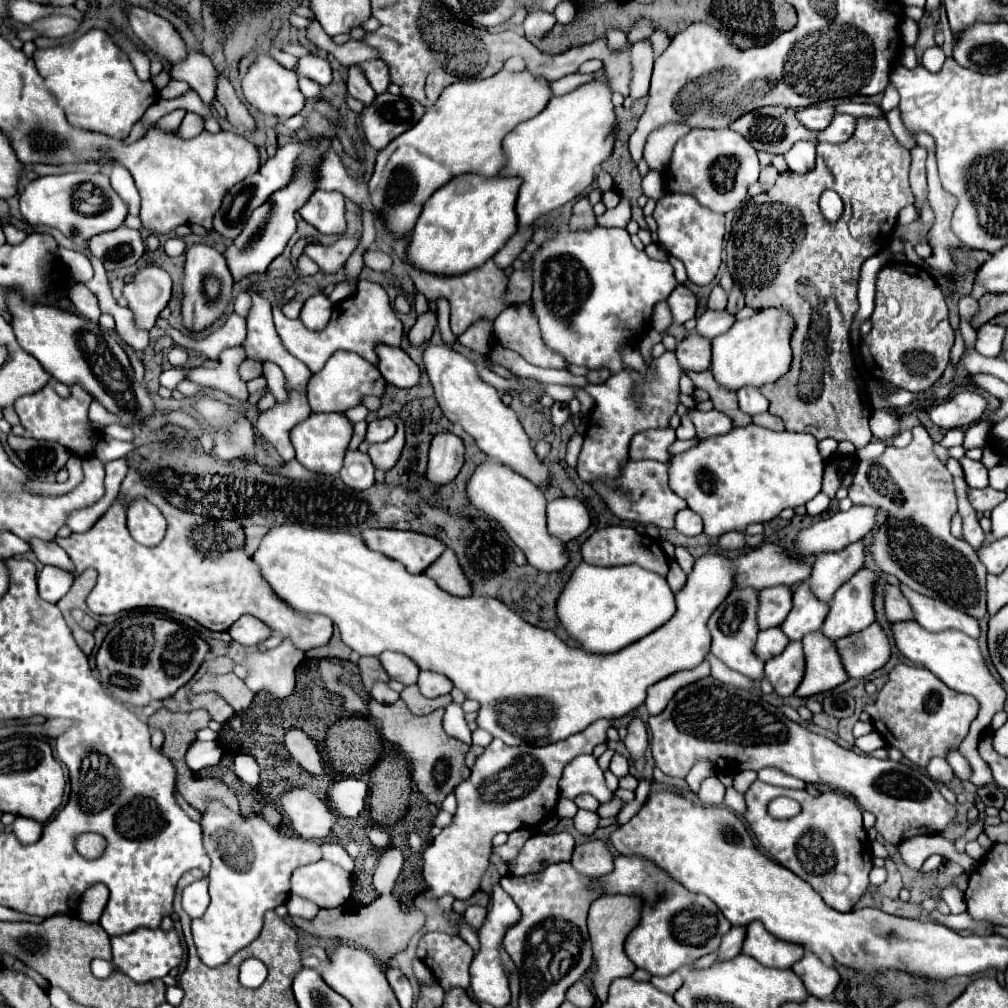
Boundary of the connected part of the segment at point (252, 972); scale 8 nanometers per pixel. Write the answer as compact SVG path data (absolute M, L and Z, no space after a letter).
M248 958L246 962L240 964L240 984L248 988L258 988L268 976L268 970L262 960L258 958Z

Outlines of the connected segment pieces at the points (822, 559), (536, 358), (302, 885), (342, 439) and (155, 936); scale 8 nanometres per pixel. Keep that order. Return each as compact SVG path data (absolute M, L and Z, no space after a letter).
M858 540L848 544L842 550L820 554L814 562L814 572L808 578L808 584L812 586L814 594L820 600L832 600L834 592L860 568L864 568L866 562L866 542Z
M530 304L508 306L494 322L496 342L504 348L518 352L526 362L540 368L564 368L566 362L560 354L548 350L542 342L538 320Z
M318 860L296 868L290 884L292 894L308 898L320 908L336 908L352 894L350 874L342 866L328 860Z
M312 412L306 420L296 424L290 432L290 440L296 450L296 460L318 474L338 474L352 438L354 424L344 414L316 414Z
M138 928L132 934L122 934L112 938L112 960L95 959L91 963L91 971L97 978L108 978L112 972L122 972L134 982L150 982L154 978L164 978L172 968L176 968L183 958L183 948L176 930L148 930Z

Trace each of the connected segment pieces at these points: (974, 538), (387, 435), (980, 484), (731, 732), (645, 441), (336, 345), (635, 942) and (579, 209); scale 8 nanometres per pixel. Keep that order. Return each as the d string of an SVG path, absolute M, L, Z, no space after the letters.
M956 478L954 480L956 484L956 494L958 494L958 512L962 516L962 522L964 522L964 540L974 546L974 550L978 551L978 548L982 546L985 539L985 533L978 524L978 516L976 516L976 510L968 504L968 498L966 498L966 484L962 478Z
M390 418L372 420L372 422L368 424L368 432L366 432L364 442L360 444L360 450L362 450L362 452L366 452L366 450L368 450L372 444L390 440L390 438L394 436L394 432L396 432L396 428L394 428L394 422L392 422Z
M962 458L960 464L964 468L964 478L966 478L968 486L972 486L972 488L986 488L988 486L988 470L982 462Z
M712 676L680 688L658 716L648 718L648 728L656 766L668 776L684 778L698 760L710 760L716 774L728 776L772 766L806 784L824 784L850 794L862 810L878 818L878 834L894 846L916 834L940 834L956 818L956 806L948 804L934 780L920 770L846 750L834 740L792 722L754 692L726 684L724 694L724 684Z
M666 426L666 428L652 428L652 430L644 430L638 432L628 448L628 456L630 460L660 460L660 462L668 462L670 454L668 454L668 446L676 440L674 428Z
M362 280L358 284L358 292L352 298L342 300L340 304L334 306L332 312L332 320L328 322L328 326L324 330L312 332L308 328L304 328L304 324L300 320L290 320L282 314L282 302L276 302L276 306L272 308L274 314L274 324L276 330L282 338L282 344L286 346L286 350L290 350L298 360L302 360L312 374L320 372L322 366L326 364L326 360L336 352L336 350L348 350L354 352L362 358L366 358L368 362L376 364L376 354L374 354L374 346L378 342L386 342L392 346L400 346L402 340L402 322L396 318L392 306L390 306L390 298L386 294L386 290L380 284L374 282L366 282Z
M618 856L614 860L614 872L598 878L598 884L604 886L606 894L636 894L644 900L642 920L628 934L624 952L636 968L652 976L668 976L700 956L716 952L720 938L730 930L730 922L708 896L690 892L644 858Z
M584 196L572 208L570 228L572 230L582 230L582 228L592 228L592 226L596 226L596 216L594 216L594 210L592 210L590 200Z

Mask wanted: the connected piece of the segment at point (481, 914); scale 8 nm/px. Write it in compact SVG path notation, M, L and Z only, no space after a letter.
M470 906L464 916L472 928L480 928L486 920L486 912L488 912L488 908L484 908L484 906Z

